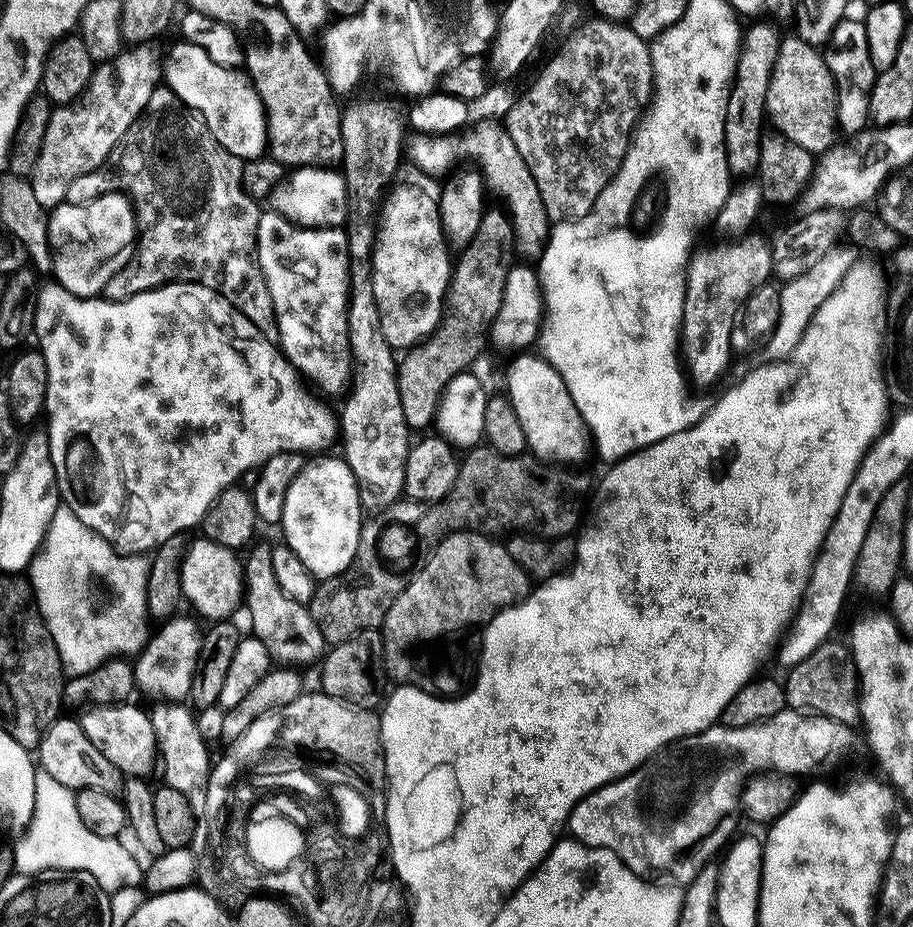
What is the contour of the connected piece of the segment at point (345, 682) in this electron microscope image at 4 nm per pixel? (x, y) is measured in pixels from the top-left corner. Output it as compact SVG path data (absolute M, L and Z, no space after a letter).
M367 628L340 644L331 645L325 651L319 668L319 691L344 704L353 704L355 708L375 709L381 703L384 684L386 685L383 635L377 629Z

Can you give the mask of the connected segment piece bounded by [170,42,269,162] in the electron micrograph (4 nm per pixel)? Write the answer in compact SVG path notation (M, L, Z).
M179 42L172 48L171 87L188 88L186 102L195 112L202 114L210 134L230 150L241 162L265 155L268 145L268 120L264 116L264 103L249 80L247 71L240 68L218 66L202 46Z

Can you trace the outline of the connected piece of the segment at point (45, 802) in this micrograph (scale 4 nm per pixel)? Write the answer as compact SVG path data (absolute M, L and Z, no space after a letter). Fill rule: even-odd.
M47 768L37 769L35 774L35 808L28 821L24 836L15 843L14 868L19 875L36 875L46 869L82 869L88 872L88 864L100 864L92 856L108 852L108 844L114 844L117 837L94 834L88 827L80 832L82 820L78 816L76 804L68 804L68 795L73 789L62 786L50 777Z

